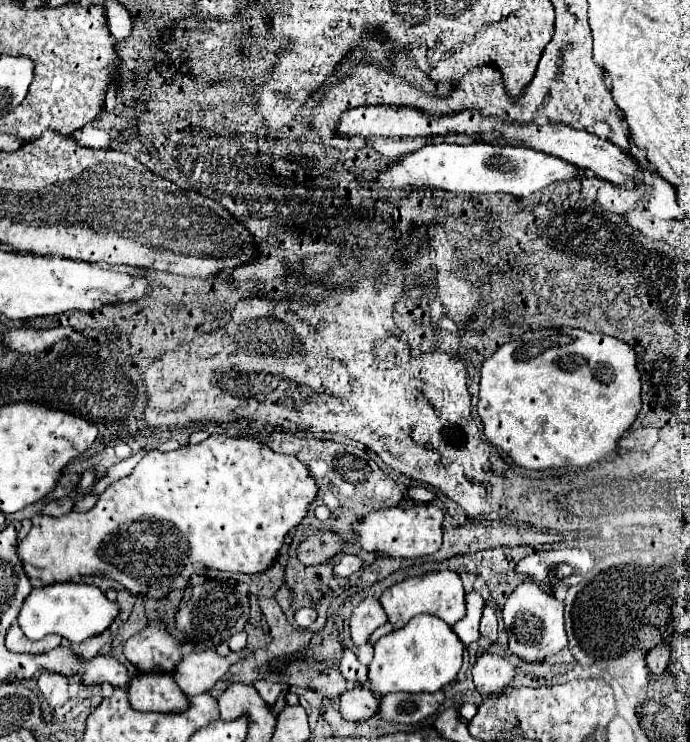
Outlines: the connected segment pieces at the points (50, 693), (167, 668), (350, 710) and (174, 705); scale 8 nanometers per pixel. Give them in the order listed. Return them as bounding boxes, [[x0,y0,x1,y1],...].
[[37,673,67,709],[123,617,183,673],[339,687,379,721],[129,675,189,713]]

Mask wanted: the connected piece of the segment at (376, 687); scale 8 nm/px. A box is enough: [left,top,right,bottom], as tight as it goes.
[369,615,463,693]

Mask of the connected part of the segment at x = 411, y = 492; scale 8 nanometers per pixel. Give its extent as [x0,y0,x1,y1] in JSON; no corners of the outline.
[407,485,435,503]

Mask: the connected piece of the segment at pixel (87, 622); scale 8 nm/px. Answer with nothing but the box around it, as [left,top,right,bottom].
[19,583,119,643]

